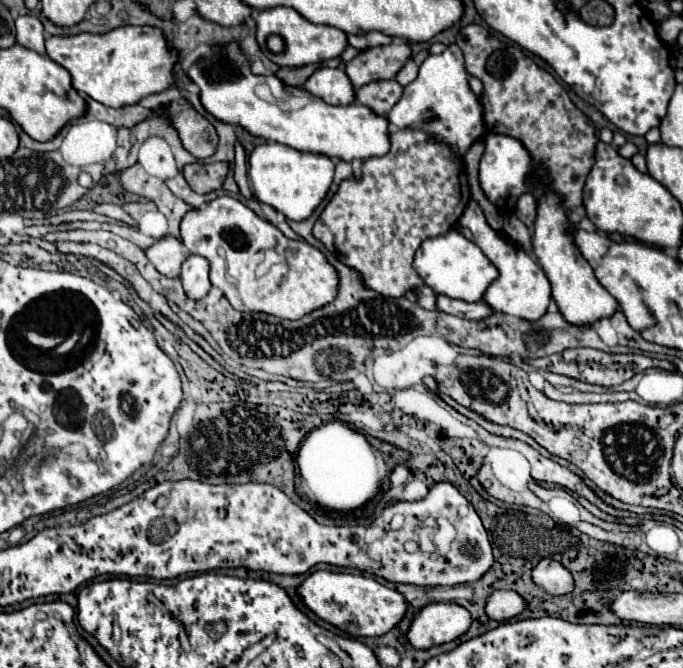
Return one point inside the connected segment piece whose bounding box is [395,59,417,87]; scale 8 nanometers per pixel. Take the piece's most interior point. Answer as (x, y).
(409, 72)

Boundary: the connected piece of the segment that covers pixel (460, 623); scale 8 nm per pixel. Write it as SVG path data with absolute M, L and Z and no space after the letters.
M429 603L411 621L407 639L415 649L449 643L461 637L471 625L471 615L455 603Z

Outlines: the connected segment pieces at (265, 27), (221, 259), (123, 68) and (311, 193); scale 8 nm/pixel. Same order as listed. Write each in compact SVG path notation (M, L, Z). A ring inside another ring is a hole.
M271 7L265 11L259 11L257 17L257 43L265 57L269 57L273 63L281 67L301 67L317 61L329 61L333 57L339 57L343 49L347 47L347 37L341 29L331 27L331 25L315 25L307 19L303 19L295 9L289 7ZM269 35L279 35L285 43L285 49L281 53L273 53L267 49L267 37Z
M217 197L209 201L203 209L191 209L181 221L181 241L189 253L203 255L211 263L211 283L223 291L223 295L237 311L261 311L281 319L301 319L303 315L309 315L311 311L331 303L337 295L337 273L327 263L323 253L317 251L315 247L311 247L311 269L305 269L307 265L299 269L299 287L277 287L275 281L273 283L263 281L263 289L261 289L261 281L257 281L255 275L255 265L261 261L265 249L277 249L281 243L289 243L289 239L273 223L261 219L247 205L239 203L233 197Z
M117 27L103 35L79 33L71 37L47 37L47 57L65 67L71 75L71 85L77 93L83 93L107 107L135 105L147 95L155 95L175 85L173 63L177 51L167 49L165 37L155 27Z
M273 141L257 145L249 155L249 177L253 183L255 199L281 211L291 221L303 221L315 211L315 207L329 191L333 171L335 163L327 155L301 153Z

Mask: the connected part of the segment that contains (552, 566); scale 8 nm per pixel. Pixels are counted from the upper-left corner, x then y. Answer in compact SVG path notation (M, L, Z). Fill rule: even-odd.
M543 559L533 569L533 581L551 595L565 595L574 589L571 573L559 561L551 561L551 559Z

